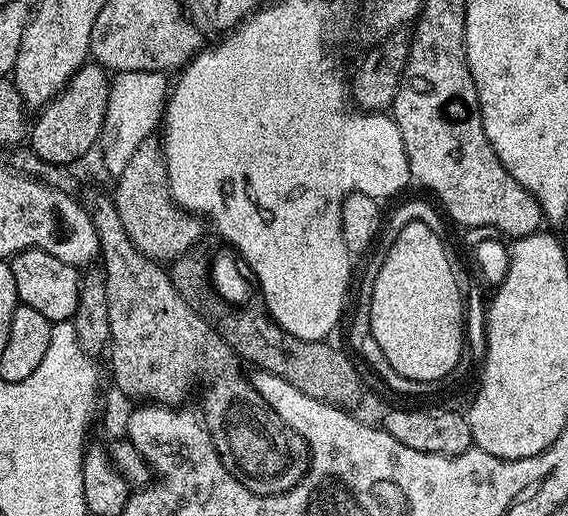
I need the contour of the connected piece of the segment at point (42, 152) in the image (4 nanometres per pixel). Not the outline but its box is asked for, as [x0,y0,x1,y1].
[28,62,111,166]

